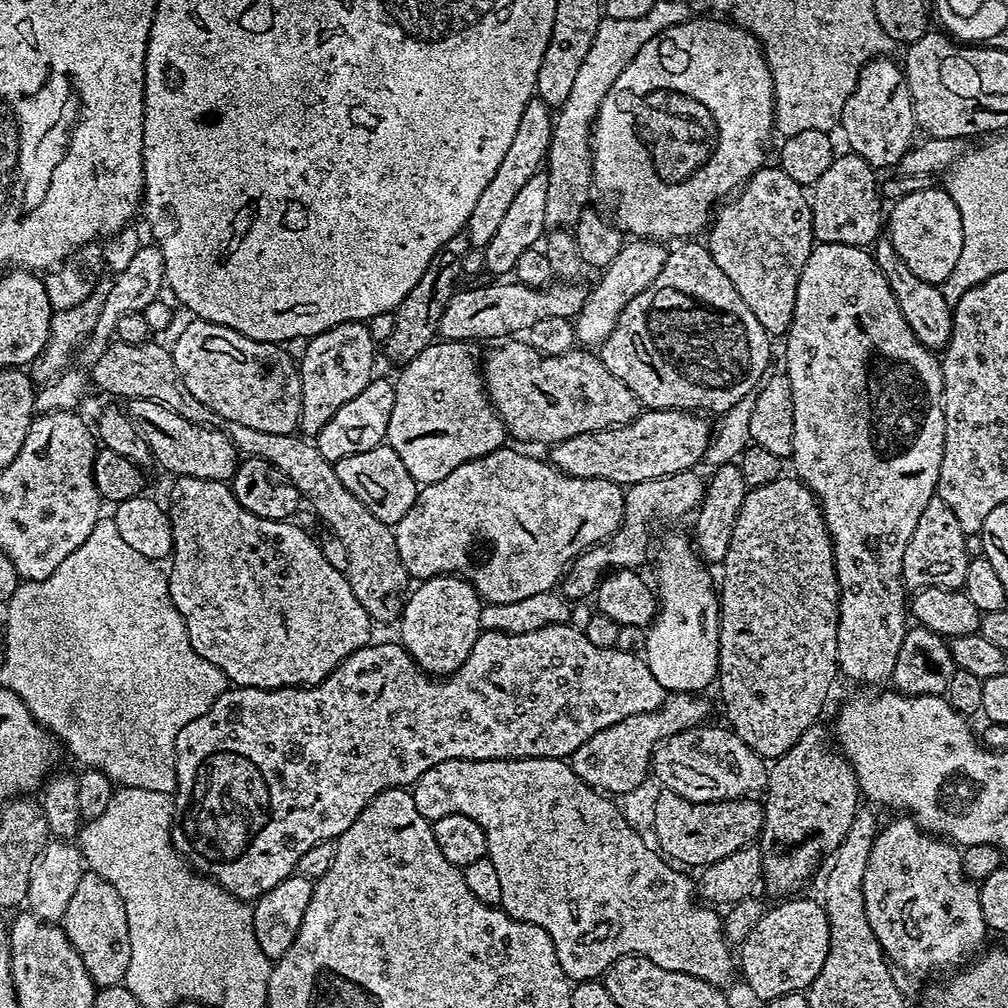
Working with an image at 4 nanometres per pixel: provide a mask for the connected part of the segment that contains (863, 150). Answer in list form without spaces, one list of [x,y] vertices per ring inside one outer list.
[[[876,58],[860,73],[854,94],[846,98],[838,125],[848,139],[847,147],[860,156],[874,169],[895,169],[896,163],[911,148],[917,135],[914,106],[910,98],[908,80],[904,77],[903,67],[892,58]]]

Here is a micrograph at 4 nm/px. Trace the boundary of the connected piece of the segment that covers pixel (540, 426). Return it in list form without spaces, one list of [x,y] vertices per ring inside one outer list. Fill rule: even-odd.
[[[512,338],[507,342],[497,343],[482,360],[484,390],[492,402],[504,424],[504,431],[516,440],[525,440],[528,444],[545,444],[551,446],[558,442],[566,442],[566,438],[574,438],[587,432],[601,432],[607,428],[617,428],[628,424],[639,416],[642,405],[626,382],[618,382],[610,370],[602,363],[599,355],[588,350],[573,350],[557,356],[541,356],[538,350],[531,348],[523,339]]]

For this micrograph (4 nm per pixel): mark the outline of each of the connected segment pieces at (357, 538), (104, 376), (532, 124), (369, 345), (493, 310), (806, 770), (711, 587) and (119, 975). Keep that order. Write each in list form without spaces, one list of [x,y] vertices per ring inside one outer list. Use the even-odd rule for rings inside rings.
[[[229,420],[223,421],[222,431],[231,438],[243,455],[270,462],[294,482],[307,505],[309,502],[319,518],[328,524],[328,530],[343,543],[348,555],[345,576],[350,582],[355,598],[362,603],[362,608],[375,623],[395,623],[399,619],[404,601],[402,596],[396,594],[401,591],[402,594],[409,587],[410,577],[402,565],[395,531],[391,525],[375,518],[374,514],[342,485],[333,461],[323,458],[315,443],[305,437],[295,433],[269,434]]]
[[[112,342],[105,348],[108,349],[106,349],[92,364],[92,376],[90,372],[91,383],[93,380],[102,391],[109,392],[112,396],[121,396],[121,398],[124,399],[124,402],[131,402],[134,400],[158,402],[162,406],[166,406],[170,410],[182,414],[182,418],[186,418],[195,424],[201,424],[207,428],[221,427],[222,421],[220,417],[211,414],[200,416],[200,412],[202,413],[202,406],[198,402],[198,398],[194,398],[194,394],[190,394],[190,390],[186,390],[186,386],[180,381],[180,375],[174,366],[172,353],[165,345],[163,348],[162,345],[155,344],[155,342],[146,344],[121,344],[119,342]]]
[[[533,98],[530,102],[526,102],[526,110],[522,110],[522,119],[518,121],[518,130],[510,141],[506,155],[502,157],[502,163],[499,164],[494,178],[490,178],[486,190],[482,190],[482,195],[478,197],[474,211],[468,219],[466,235],[469,245],[473,249],[483,249],[488,245],[490,238],[494,238],[495,232],[498,231],[502,217],[510,207],[510,202],[514,202],[518,190],[522,190],[522,186],[526,186],[526,182],[530,182],[530,178],[536,172],[541,171],[545,165],[548,158],[548,147],[552,141],[553,119],[553,111],[539,98]]]
[[[363,321],[340,323],[311,337],[307,353],[298,362],[302,386],[299,431],[305,437],[314,438],[320,433],[335,411],[360,394],[374,378],[374,350],[375,340]]]
[[[492,282],[485,288],[468,288],[465,292],[453,291],[442,318],[439,319],[439,337],[445,341],[477,342],[476,340],[492,340],[512,338],[517,334],[527,333],[534,322],[551,316],[567,316],[575,318],[582,310],[589,289],[579,288],[580,284],[552,282],[543,288],[531,288],[519,282]]]
[[[812,724],[786,754],[771,761],[768,770],[768,786],[762,796],[764,828],[758,847],[764,871],[762,888],[776,896],[772,898],[799,893],[796,891],[815,874],[816,867],[823,865],[846,838],[862,800],[851,764],[830,743],[829,729],[827,732],[822,725]]]
[[[668,536],[664,540],[664,565],[660,568],[660,573],[654,579],[654,591],[658,597],[658,607],[656,610],[656,618],[654,623],[647,629],[648,637],[644,640],[643,659],[648,661],[650,666],[650,674],[654,674],[654,678],[658,678],[658,682],[662,682],[665,693],[673,692],[690,692],[700,694],[699,692],[707,686],[708,683],[717,679],[720,671],[720,597],[718,595],[717,585],[714,583],[714,576],[707,572],[705,561],[701,560],[691,539],[688,540],[684,536]]]
[[[85,871],[70,897],[70,906],[66,906],[62,927],[97,989],[123,984],[126,966],[130,966],[130,926],[126,922],[126,906],[122,906],[118,890],[106,878]]]

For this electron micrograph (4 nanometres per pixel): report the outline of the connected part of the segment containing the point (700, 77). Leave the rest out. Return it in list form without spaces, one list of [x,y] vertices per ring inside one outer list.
[[[690,18],[650,38],[650,42],[646,42],[646,46],[642,46],[642,50],[634,54],[630,66],[626,66],[626,70],[622,70],[622,74],[614,78],[614,86],[610,86],[606,98],[602,98],[596,120],[592,124],[592,182],[597,193],[601,192],[602,195],[612,199],[612,204],[616,207],[615,223],[629,237],[669,242],[668,240],[675,241],[677,238],[695,237],[692,236],[695,232],[703,233],[713,209],[729,194],[735,193],[757,170],[765,167],[764,147],[767,146],[768,139],[774,136],[776,111],[774,110],[772,79],[768,63],[764,60],[763,47],[751,32],[736,23],[724,18],[712,19],[716,20]]]

